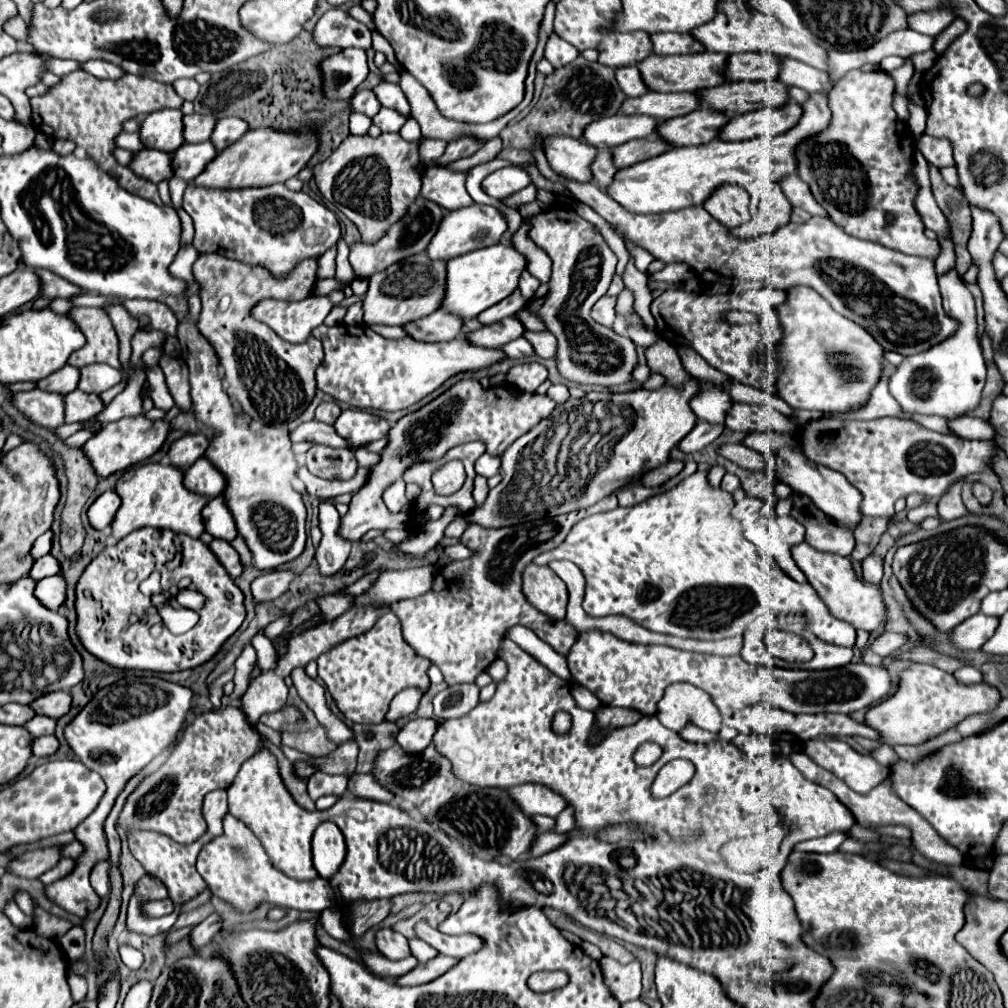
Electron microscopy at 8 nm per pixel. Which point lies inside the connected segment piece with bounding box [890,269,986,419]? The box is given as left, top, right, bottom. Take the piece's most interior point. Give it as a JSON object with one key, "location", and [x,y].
{"location":[946,380]}

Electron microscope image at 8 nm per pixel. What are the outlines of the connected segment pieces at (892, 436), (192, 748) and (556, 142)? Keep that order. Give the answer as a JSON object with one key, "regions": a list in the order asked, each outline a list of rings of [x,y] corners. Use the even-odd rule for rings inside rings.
{"regions":[[[[894,417],[874,421],[818,419],[804,425],[800,433],[804,453],[812,461],[842,473],[862,493],[860,513],[886,519],[894,517],[894,503],[900,497],[922,493],[938,499],[958,477],[990,467],[990,455],[996,449],[994,441],[968,441]]],[[[222,707],[204,715],[186,727],[166,763],[142,779],[140,787],[128,797],[118,825],[124,829],[140,827],[170,835],[178,843],[192,843],[206,831],[202,817],[204,795],[216,789],[228,789],[238,775],[242,763],[262,749],[258,731],[248,723],[246,715],[234,707]]],[[[548,135],[544,139],[544,151],[550,167],[562,177],[582,183],[592,181],[590,165],[598,153],[596,147],[566,135]]]]}

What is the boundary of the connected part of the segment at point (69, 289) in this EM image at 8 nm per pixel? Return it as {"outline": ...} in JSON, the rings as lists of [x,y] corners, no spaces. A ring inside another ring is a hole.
{"outline":[[[38,269],[36,271],[42,277],[42,295],[44,297],[76,297],[82,295],[84,291],[72,283],[68,283],[66,279],[62,279],[60,275],[48,271],[48,269]]]}

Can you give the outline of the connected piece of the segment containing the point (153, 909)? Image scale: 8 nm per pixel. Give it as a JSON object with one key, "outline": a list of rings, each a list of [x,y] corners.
{"outline":[[[162,899],[162,901],[144,901],[142,911],[149,917],[162,917],[174,911],[174,905],[170,899]]]}

